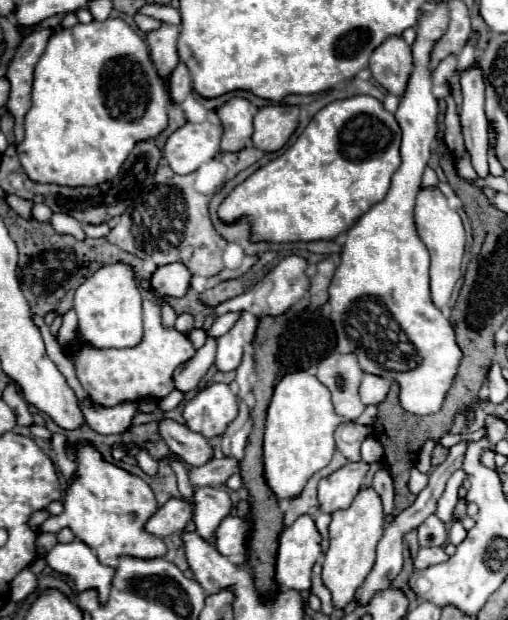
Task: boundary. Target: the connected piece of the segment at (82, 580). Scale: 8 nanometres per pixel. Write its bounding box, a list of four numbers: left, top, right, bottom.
[46,539,114,603]

